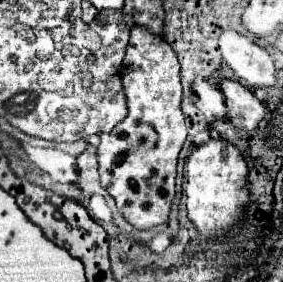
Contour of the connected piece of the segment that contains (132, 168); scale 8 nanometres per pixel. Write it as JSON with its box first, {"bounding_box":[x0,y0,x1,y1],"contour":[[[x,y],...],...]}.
{"bounding_box":[96,27,186,229],"contour":[[[132,27],[130,43],[126,47],[126,57],[122,63],[122,85],[128,103],[128,115],[118,123],[112,133],[100,133],[100,145],[96,149],[100,185],[106,187],[108,195],[114,197],[122,217],[136,229],[150,229],[162,225],[170,217],[170,207],[176,195],[176,163],[180,149],[186,141],[186,125],[182,113],[182,85],[180,85],[180,65],[172,47],[160,37],[152,35],[146,27]]]}

